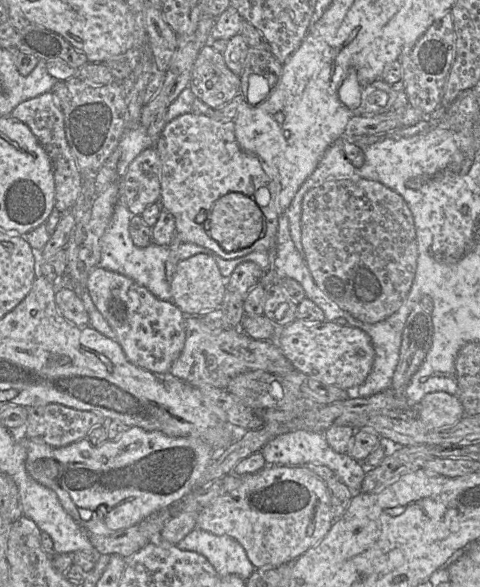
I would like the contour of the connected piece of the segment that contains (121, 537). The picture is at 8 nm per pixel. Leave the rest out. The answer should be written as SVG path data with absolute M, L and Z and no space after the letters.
M138 524L109 535L89 533L89 539L101 555L117 554L123 558L131 557L150 542Z

